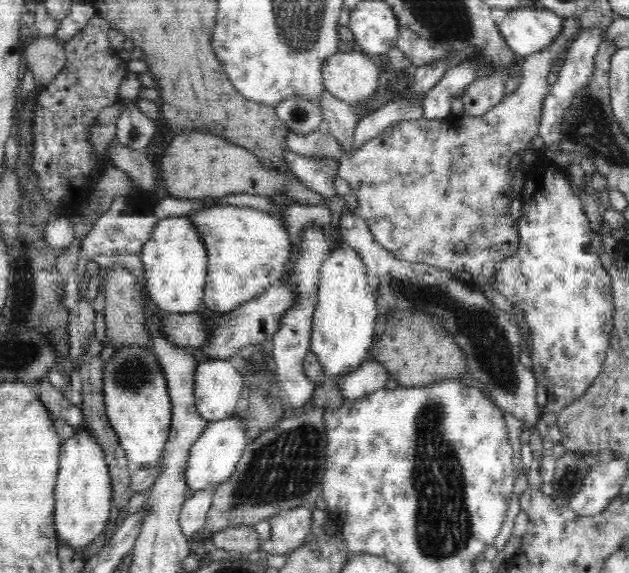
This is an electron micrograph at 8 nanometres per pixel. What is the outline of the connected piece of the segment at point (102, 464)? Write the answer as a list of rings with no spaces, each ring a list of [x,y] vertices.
[[[80,426],[71,438],[62,441],[57,483],[54,492],[54,526],[57,540],[81,552],[106,528],[112,510],[110,467],[104,449],[92,433]]]

